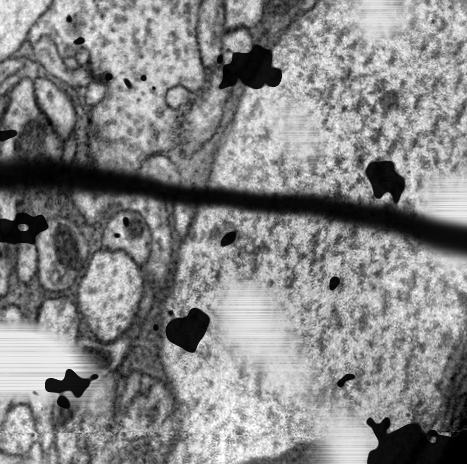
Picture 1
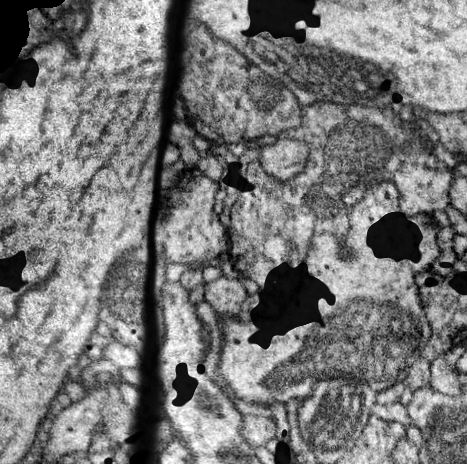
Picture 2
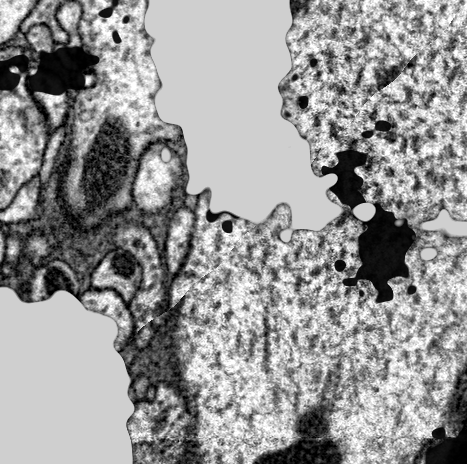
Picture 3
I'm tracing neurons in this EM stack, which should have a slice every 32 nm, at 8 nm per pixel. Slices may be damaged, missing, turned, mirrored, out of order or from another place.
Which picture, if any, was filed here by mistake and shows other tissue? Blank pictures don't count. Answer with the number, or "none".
2

